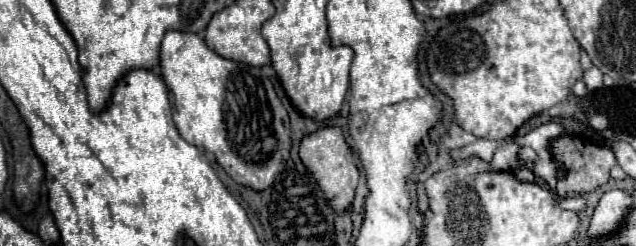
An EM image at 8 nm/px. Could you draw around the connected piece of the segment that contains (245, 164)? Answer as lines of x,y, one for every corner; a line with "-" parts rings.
169,30
161,42
161,76
167,84
172,118
181,138
211,152
217,164
239,184
253,190
265,190
273,184
291,152
289,116
277,98
269,78
249,64
227,60
213,52
199,34

